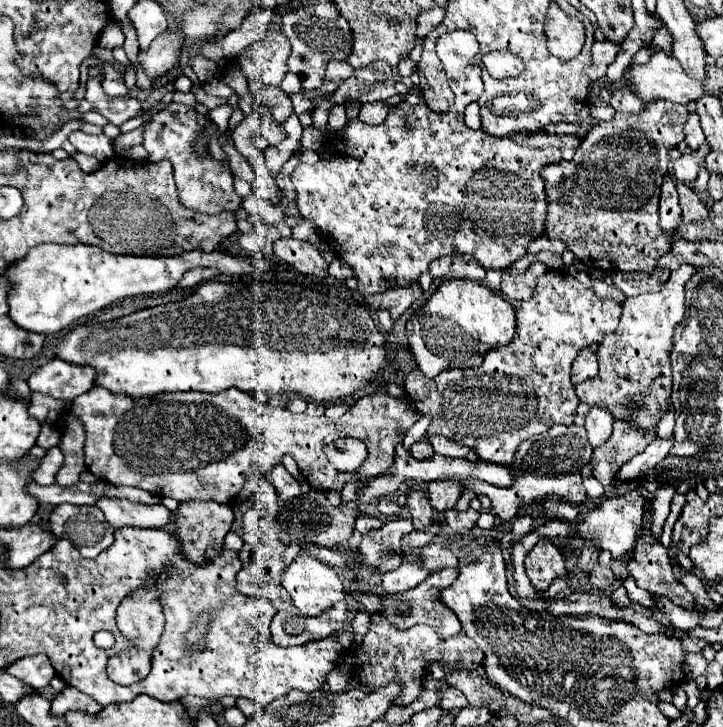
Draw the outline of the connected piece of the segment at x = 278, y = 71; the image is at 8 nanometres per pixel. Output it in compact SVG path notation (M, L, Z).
M267 29L265 37L255 41L247 53L261 65L261 81L265 85L279 85L287 75L287 59L291 55L291 45L281 29Z

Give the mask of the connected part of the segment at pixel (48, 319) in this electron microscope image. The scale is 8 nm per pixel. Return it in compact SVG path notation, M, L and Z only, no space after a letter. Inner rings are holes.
M39 245L29 255L7 269L13 287L9 291L9 317L23 329L35 333L57 333L73 321L95 313L119 299L133 295L153 295L173 289L177 281L195 267L213 267L223 275L251 273L253 265L245 257L225 251L191 251L175 257L135 257L111 255L97 245Z

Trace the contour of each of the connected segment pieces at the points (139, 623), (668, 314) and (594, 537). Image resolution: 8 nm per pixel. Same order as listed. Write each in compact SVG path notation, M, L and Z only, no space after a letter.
M141 587L139 591L133 593L133 597L125 599L117 609L117 627L125 635L125 639L129 639L133 645L109 659L107 675L111 677L111 681L115 681L119 685L131 685L135 681L141 681L149 673L155 645L159 643L159 637L163 633L163 615L161 615L161 605L159 605L159 593L155 589Z
M679 265L679 269L671 271L667 283L661 287L659 293L643 293L637 297L627 297L623 301L623 315L615 333L607 335L597 349L599 359L599 373L593 379L587 379L575 385L575 393L579 401L587 405L603 405L611 409L613 417L623 417L623 421L635 421L635 425L651 425L651 421L659 421L667 399L671 395L671 361L669 353L673 351L673 329L683 321L683 285L695 273L693 265Z
M627 491L625 495L609 497L609 499L605 499L605 503L601 503L597 509L593 509L585 517L585 521L579 523L579 533L583 539L595 541L601 549L609 549L613 553L613 557L623 557L629 549L633 549L635 539L641 533L647 509L649 509L649 499L645 499L637 491Z

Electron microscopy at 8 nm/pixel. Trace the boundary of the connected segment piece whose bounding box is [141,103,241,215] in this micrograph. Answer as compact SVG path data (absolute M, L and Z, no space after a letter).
M171 103L165 111L149 117L149 125L143 131L143 149L147 151L149 161L159 163L163 159L171 161L175 169L175 185L179 191L179 201L183 207L195 213L221 213L237 211L241 199L233 191L233 173L225 161L213 159L209 153L199 155L193 151L195 141L203 135L205 127L211 123L209 117L197 113L193 107Z

